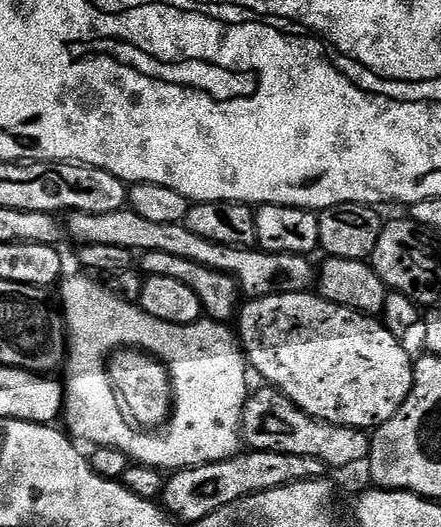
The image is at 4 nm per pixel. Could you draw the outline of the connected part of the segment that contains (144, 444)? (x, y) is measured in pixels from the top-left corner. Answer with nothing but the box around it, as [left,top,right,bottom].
[59,272,251,472]

